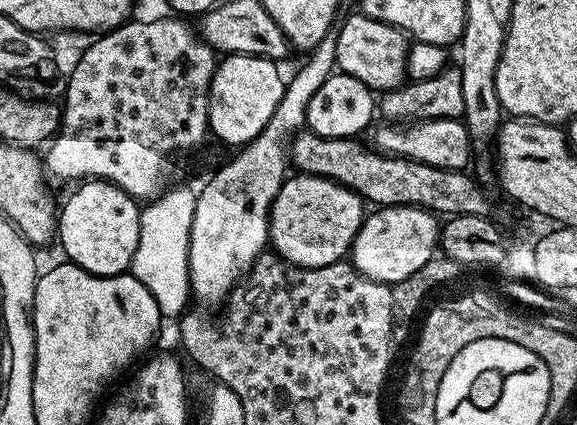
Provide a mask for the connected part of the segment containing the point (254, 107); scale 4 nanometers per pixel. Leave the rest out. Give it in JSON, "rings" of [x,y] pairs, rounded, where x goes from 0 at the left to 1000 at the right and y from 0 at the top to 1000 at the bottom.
{"rings":[[[395,127],[390,129],[373,153],[371,176],[367,179],[367,198],[364,200],[364,301],[362,313],[366,318],[371,315],[380,325],[385,334],[393,334],[395,341],[406,344],[404,348],[418,348],[426,341],[430,334],[440,332],[440,322],[444,322],[451,308],[464,292],[464,282],[471,282],[471,264],[478,264],[478,245],[485,245],[485,226],[489,224],[492,209],[492,174],[489,184],[489,174],[480,165],[477,148],[470,144],[466,136],[452,136],[451,132],[430,132],[428,127]]]}

